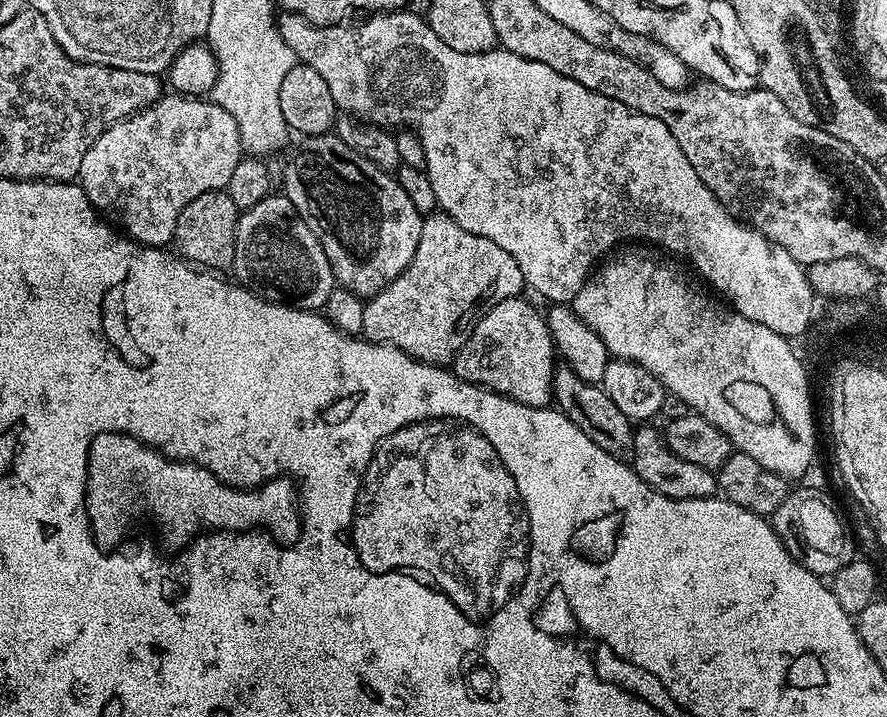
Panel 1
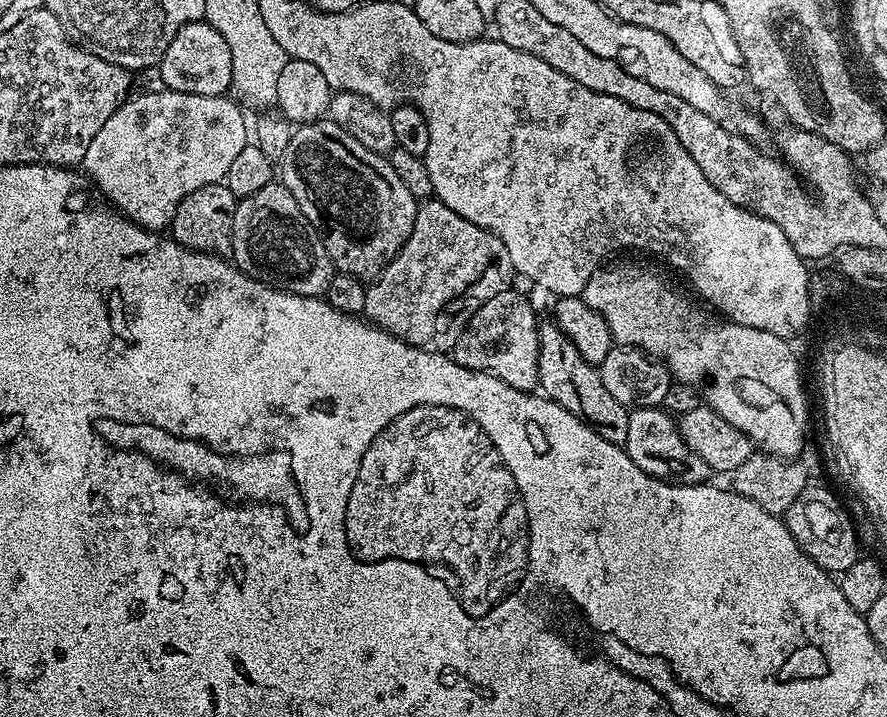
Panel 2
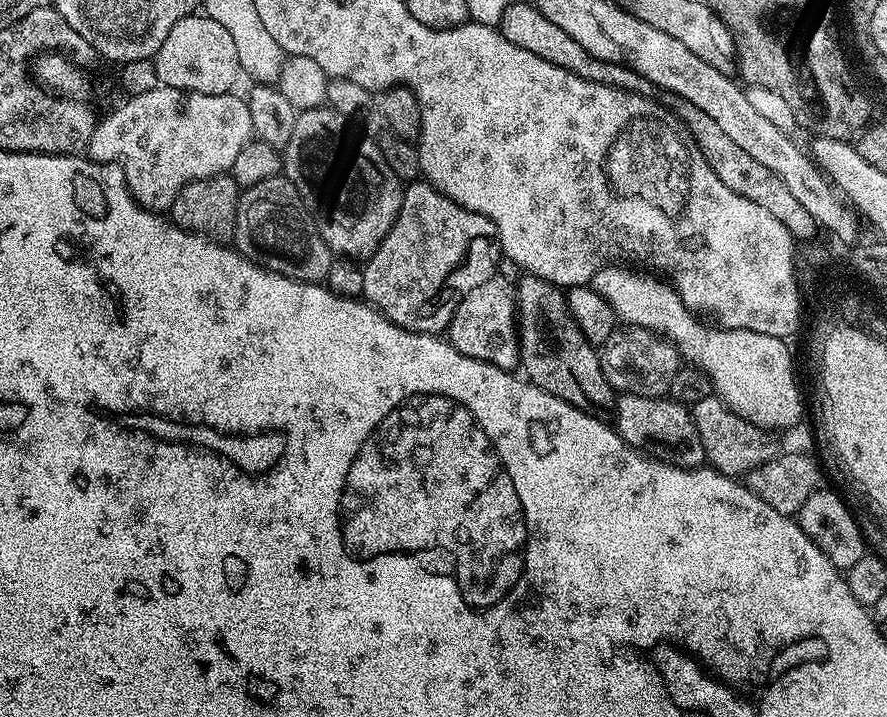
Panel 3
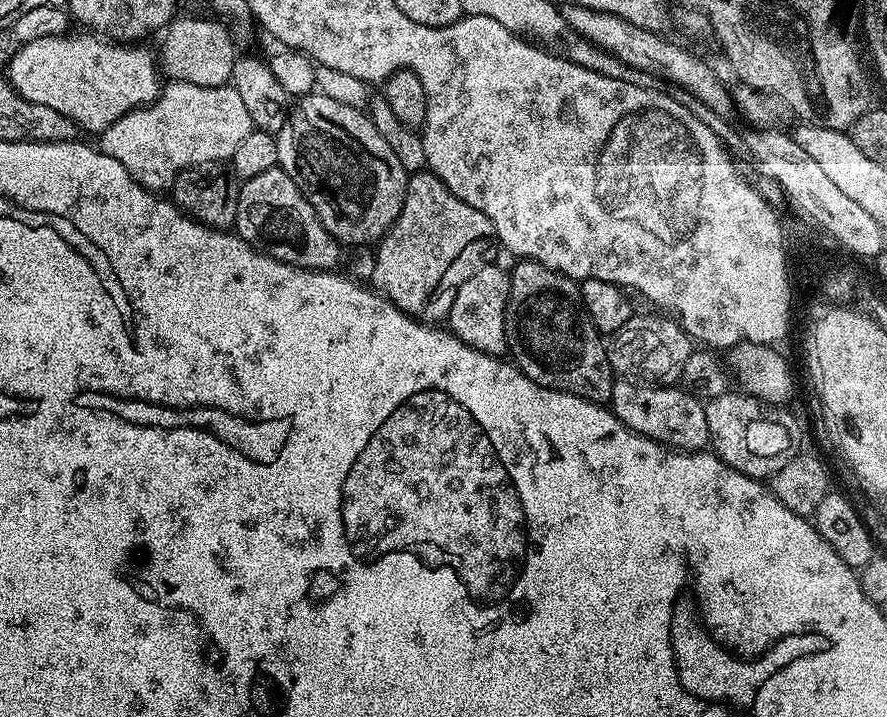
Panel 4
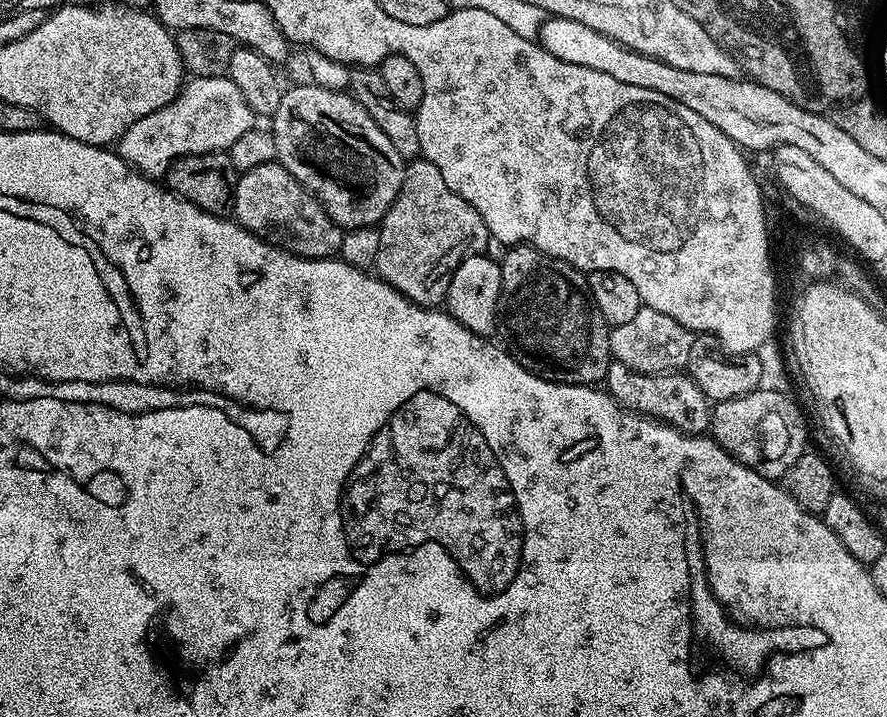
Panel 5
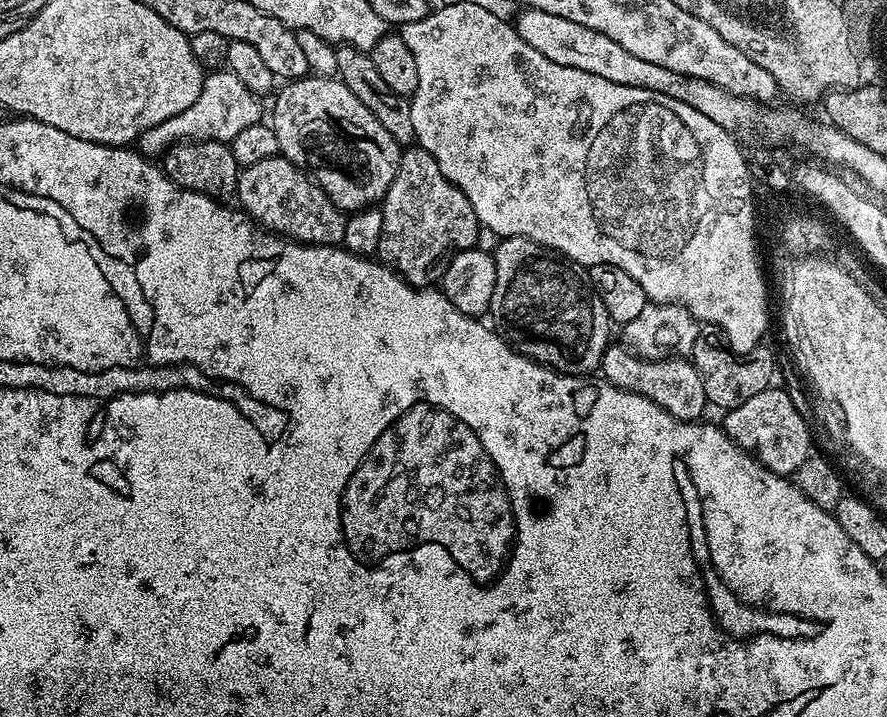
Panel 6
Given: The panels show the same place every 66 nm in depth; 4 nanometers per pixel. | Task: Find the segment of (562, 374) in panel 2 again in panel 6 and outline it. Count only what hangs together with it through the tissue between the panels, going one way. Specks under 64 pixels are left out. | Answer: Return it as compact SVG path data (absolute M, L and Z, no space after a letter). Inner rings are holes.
M505 236L495 241L494 294L490 298L488 312L501 336L513 345L516 351L529 356L536 364L565 372L571 376L587 376L595 373L602 362L602 354L610 343L608 311L590 282L585 265L576 264L561 256L552 248L542 246L525 236Z

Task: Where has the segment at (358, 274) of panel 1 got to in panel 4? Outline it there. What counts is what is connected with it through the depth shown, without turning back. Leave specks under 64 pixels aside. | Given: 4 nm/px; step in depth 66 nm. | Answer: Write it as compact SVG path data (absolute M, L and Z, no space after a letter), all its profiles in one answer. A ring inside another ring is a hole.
M301 96L289 107L285 125L275 137L278 167L294 178L333 238L344 246L372 246L384 239L402 210L410 173L398 162L382 134L378 134L367 111L346 106L346 102L334 102L329 96Z

